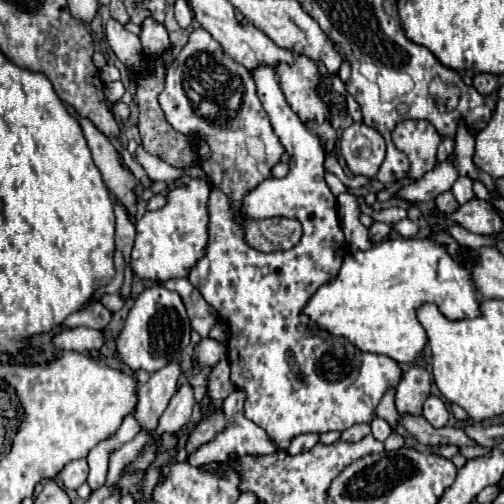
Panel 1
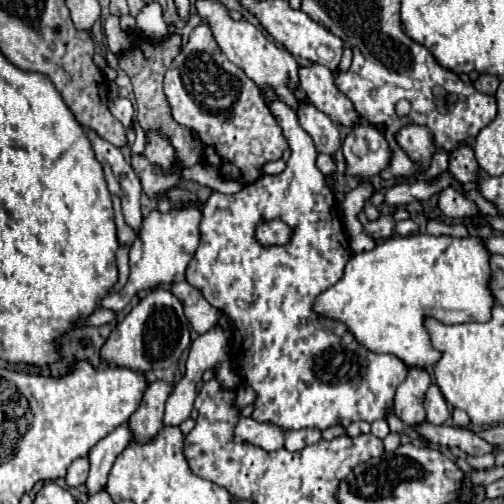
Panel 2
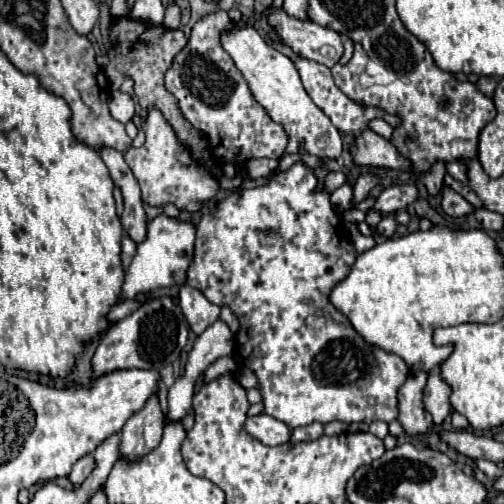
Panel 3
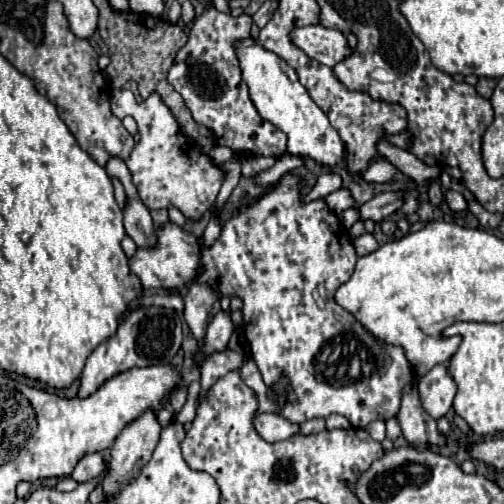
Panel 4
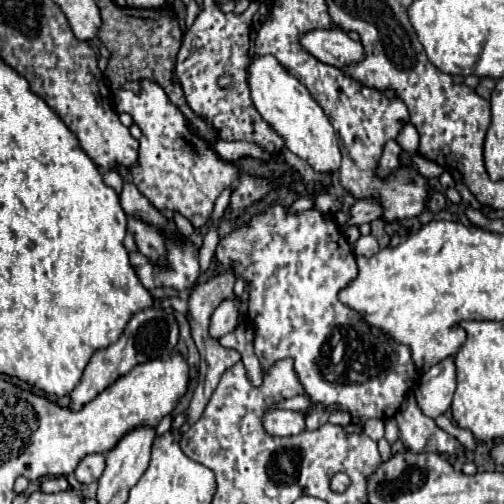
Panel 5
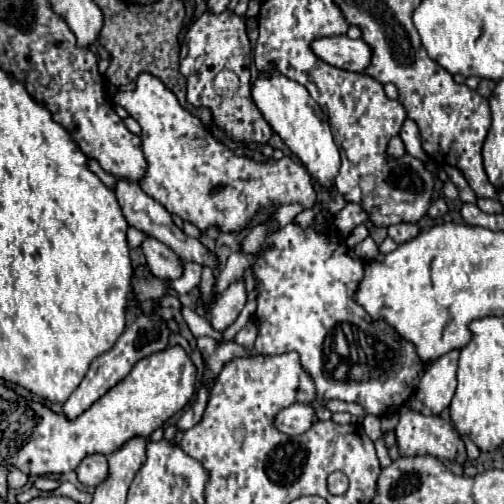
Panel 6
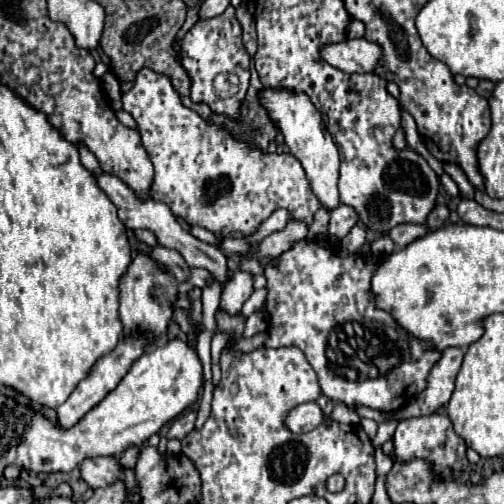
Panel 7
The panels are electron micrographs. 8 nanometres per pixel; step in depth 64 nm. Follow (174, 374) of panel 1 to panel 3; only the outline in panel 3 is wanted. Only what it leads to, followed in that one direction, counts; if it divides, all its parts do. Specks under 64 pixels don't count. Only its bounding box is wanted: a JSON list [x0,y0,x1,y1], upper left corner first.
[120,396,164,460]

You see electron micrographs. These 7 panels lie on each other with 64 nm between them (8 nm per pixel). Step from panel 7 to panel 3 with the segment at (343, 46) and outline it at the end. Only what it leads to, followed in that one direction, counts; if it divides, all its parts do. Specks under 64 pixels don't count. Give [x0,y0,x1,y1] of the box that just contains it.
[268,8,342,68]

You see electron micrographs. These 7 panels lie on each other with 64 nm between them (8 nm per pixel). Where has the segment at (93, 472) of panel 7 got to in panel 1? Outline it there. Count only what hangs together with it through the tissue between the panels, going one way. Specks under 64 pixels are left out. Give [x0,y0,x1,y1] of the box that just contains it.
[60,458,88,490]

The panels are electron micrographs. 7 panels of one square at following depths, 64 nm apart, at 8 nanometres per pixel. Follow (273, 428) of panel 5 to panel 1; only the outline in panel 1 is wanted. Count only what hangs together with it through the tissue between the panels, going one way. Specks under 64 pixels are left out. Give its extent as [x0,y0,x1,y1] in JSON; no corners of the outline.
[188,390,276,466]

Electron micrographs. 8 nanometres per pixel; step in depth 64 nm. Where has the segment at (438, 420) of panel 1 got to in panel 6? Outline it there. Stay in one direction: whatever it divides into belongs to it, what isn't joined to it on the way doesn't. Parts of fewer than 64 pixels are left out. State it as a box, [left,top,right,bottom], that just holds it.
[408,350,460,416]

